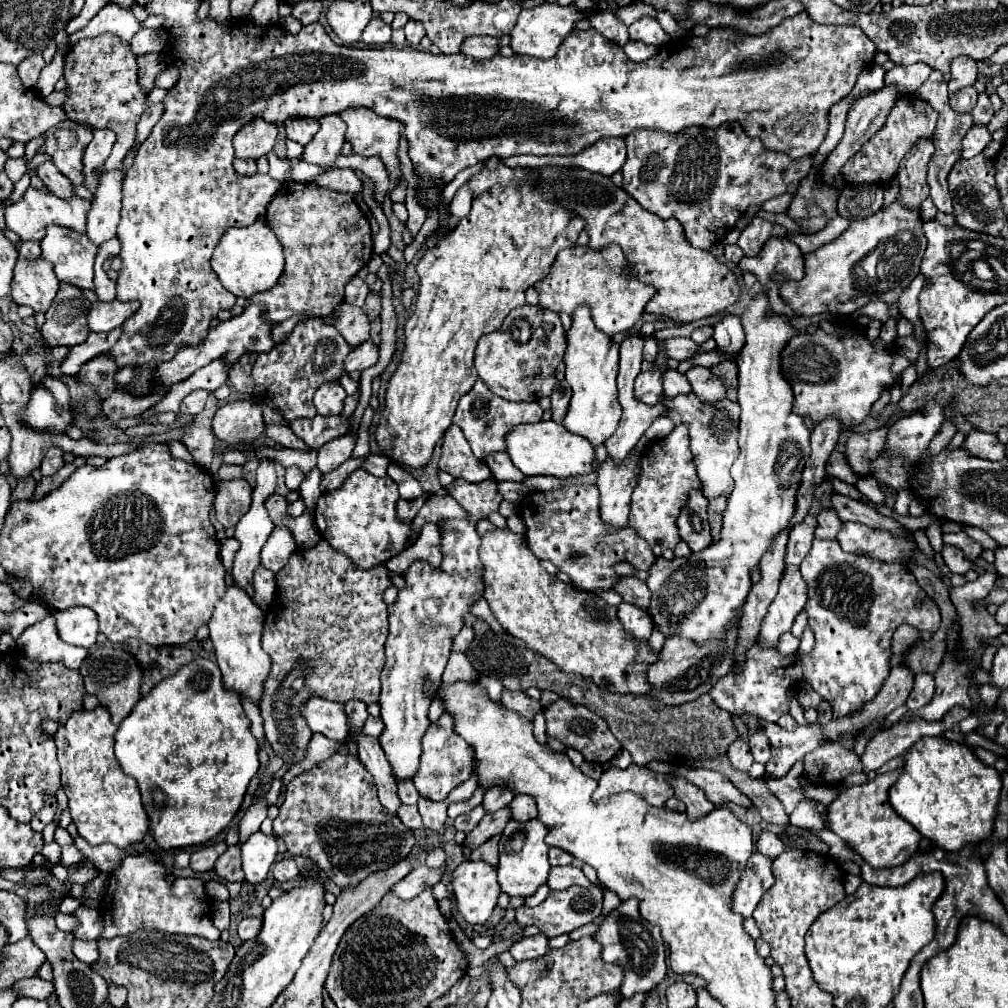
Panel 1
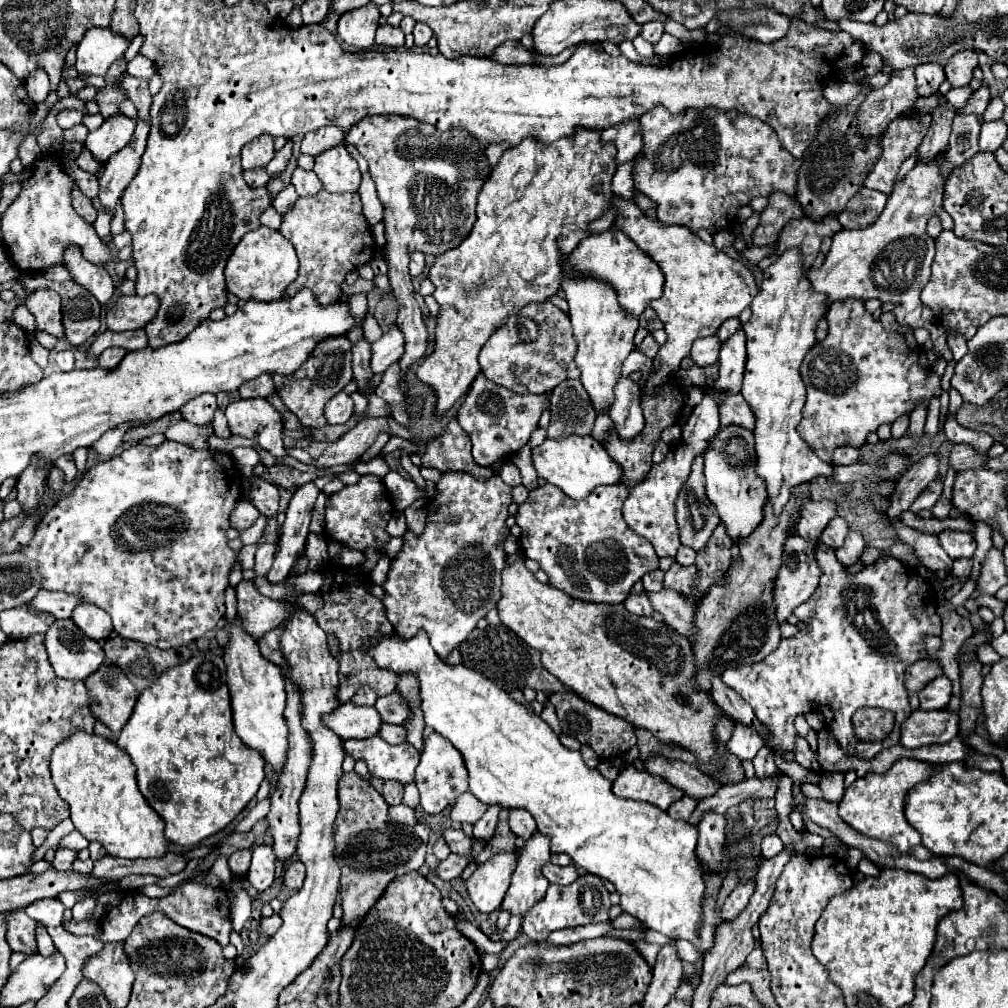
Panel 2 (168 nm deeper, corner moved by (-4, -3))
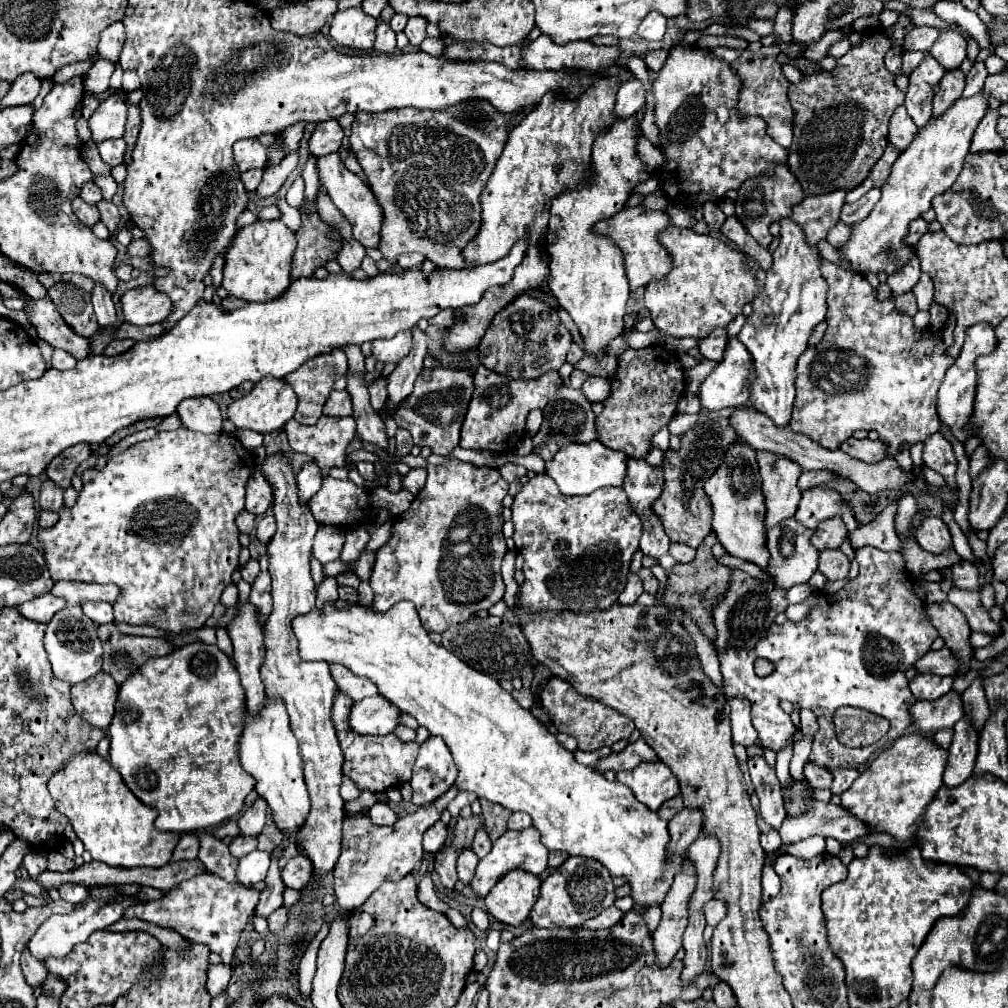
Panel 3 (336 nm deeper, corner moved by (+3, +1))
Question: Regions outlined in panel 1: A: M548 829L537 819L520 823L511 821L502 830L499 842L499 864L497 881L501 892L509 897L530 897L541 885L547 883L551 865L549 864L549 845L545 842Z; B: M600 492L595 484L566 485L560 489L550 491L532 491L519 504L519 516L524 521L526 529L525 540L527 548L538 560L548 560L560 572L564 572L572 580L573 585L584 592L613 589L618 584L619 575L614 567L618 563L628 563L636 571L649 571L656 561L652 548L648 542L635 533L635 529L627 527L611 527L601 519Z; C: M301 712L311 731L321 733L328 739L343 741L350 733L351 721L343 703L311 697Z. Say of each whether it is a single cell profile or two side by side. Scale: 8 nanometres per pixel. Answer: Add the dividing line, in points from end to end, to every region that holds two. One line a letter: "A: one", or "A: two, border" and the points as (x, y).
A: one
B: one
C: one

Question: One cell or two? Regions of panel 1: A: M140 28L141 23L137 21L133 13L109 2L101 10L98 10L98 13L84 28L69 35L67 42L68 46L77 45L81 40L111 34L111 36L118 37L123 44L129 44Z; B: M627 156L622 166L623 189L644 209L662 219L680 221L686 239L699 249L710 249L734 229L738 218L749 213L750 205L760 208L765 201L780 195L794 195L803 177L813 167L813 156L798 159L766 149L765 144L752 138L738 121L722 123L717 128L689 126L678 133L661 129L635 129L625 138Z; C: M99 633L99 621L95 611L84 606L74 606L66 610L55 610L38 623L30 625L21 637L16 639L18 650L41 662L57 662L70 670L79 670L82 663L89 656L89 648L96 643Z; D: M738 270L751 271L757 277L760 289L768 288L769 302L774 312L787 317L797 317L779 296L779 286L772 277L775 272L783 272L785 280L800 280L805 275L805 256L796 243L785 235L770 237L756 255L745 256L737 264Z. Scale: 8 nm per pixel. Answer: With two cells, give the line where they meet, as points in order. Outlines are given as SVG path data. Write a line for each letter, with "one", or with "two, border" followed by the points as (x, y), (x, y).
A: one
B: one
C: two, border (52, 613), (57, 633), (66, 642), (88, 648)
D: one

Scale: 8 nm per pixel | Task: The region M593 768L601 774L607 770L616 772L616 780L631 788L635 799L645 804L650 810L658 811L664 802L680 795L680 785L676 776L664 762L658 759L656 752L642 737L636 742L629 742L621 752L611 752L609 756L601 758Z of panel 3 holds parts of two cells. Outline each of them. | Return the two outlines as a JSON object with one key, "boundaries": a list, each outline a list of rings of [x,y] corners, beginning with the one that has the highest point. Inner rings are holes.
{"boundaries":[[[[641,737],[636,742],[629,742],[621,752],[611,752],[609,756],[601,758],[593,768],[604,774],[607,770],[613,772],[632,770],[638,764],[656,761],[658,756],[653,748]]],[[[661,760],[638,764],[632,770],[617,772],[617,781],[631,788],[635,799],[645,804],[650,810],[658,811],[659,807],[671,798],[680,795],[680,785],[670,768]]]]}

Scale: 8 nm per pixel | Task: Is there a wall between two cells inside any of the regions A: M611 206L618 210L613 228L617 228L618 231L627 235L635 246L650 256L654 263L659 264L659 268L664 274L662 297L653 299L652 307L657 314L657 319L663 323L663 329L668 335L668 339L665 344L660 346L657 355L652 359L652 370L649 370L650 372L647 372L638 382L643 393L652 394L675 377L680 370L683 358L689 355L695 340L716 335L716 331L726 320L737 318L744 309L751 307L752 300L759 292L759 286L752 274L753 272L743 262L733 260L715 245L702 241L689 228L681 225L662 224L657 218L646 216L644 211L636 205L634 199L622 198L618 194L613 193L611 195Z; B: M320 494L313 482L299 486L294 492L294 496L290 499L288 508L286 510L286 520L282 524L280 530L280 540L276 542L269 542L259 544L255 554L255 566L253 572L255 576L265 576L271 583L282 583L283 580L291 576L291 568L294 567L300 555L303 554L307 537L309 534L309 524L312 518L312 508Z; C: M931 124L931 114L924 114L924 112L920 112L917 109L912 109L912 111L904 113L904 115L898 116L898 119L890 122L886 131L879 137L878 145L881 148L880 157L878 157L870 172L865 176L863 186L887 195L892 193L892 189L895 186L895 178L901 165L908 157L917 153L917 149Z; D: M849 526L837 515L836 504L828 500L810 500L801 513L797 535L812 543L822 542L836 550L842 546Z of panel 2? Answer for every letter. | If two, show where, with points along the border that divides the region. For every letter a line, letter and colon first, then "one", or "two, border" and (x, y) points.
A: one
B: two, border (276, 543), (272, 564), (265, 576)
C: one
D: two, border (836, 514), (821, 531), (819, 541)

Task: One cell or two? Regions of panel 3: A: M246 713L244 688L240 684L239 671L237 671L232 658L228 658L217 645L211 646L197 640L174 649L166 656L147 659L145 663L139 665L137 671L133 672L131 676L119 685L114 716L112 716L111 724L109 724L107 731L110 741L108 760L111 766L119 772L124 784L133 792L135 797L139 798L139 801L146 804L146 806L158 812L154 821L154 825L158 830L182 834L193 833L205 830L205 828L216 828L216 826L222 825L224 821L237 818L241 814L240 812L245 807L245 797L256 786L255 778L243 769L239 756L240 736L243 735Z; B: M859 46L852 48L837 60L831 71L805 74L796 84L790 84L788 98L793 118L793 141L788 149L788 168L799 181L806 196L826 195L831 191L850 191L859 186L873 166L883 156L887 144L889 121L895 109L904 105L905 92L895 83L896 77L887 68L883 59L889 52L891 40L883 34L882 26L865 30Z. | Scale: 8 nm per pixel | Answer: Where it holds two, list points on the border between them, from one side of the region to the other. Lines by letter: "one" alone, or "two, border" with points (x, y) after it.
A: one
B: one

